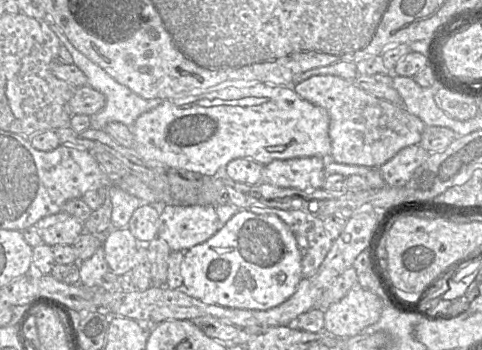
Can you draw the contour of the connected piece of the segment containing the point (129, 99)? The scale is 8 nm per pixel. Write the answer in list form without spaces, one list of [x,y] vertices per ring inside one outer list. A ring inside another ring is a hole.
[[[46,17],[45,20],[49,25],[50,29],[58,37],[61,44],[64,45],[72,55],[73,64],[75,64],[86,76],[87,85],[101,92],[106,98],[105,106],[99,112],[90,116],[92,129],[103,130],[105,126],[110,122],[119,122],[128,127],[132,127],[136,119],[141,114],[151,110],[155,106],[155,102],[148,101],[138,96],[128,87],[118,83],[111,76],[109,76],[103,69],[101,69],[98,65],[96,65],[94,62],[92,62],[86,56],[84,56],[80,51],[78,51],[53,20],[51,20],[49,17]]]

